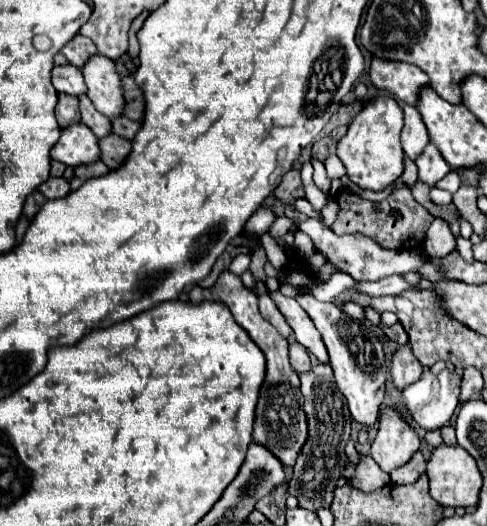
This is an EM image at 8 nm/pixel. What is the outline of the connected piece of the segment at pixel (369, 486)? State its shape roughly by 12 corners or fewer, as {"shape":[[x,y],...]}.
{"shape":[[363,456],[347,484],[361,492],[389,484],[371,456]]}

